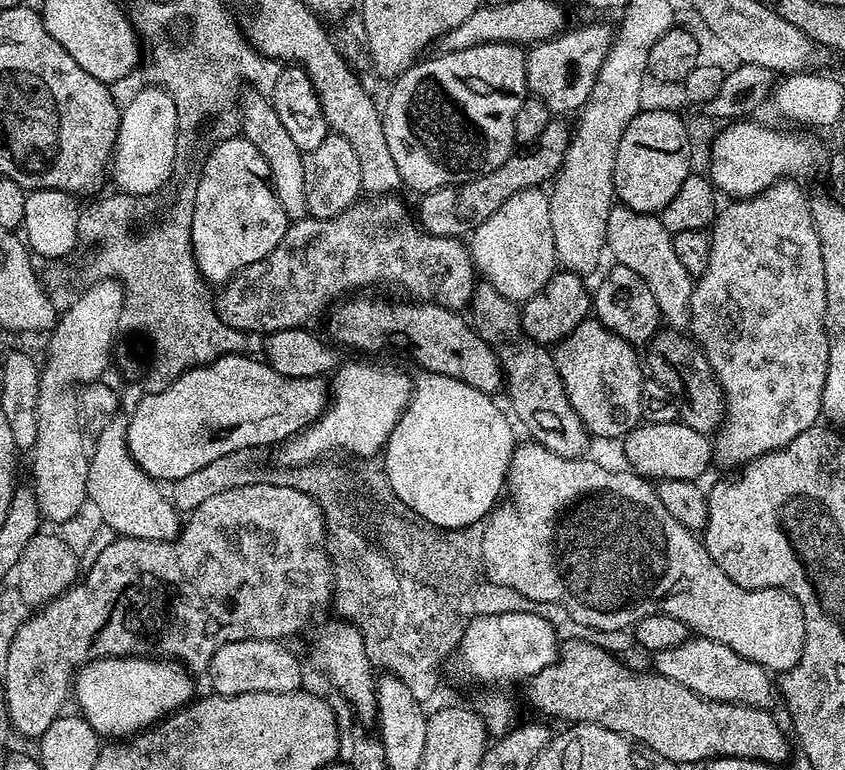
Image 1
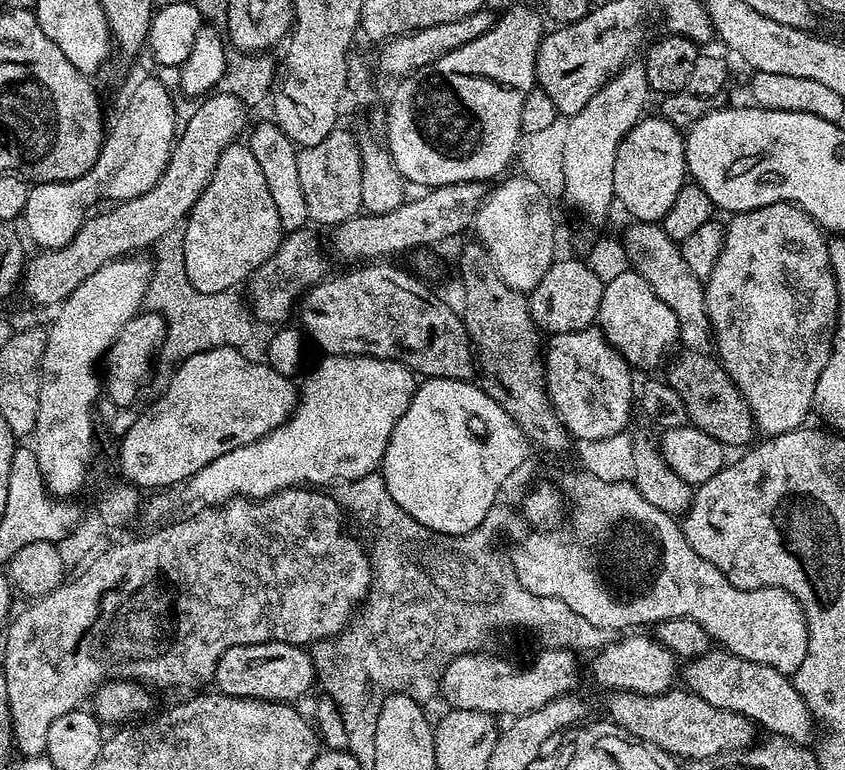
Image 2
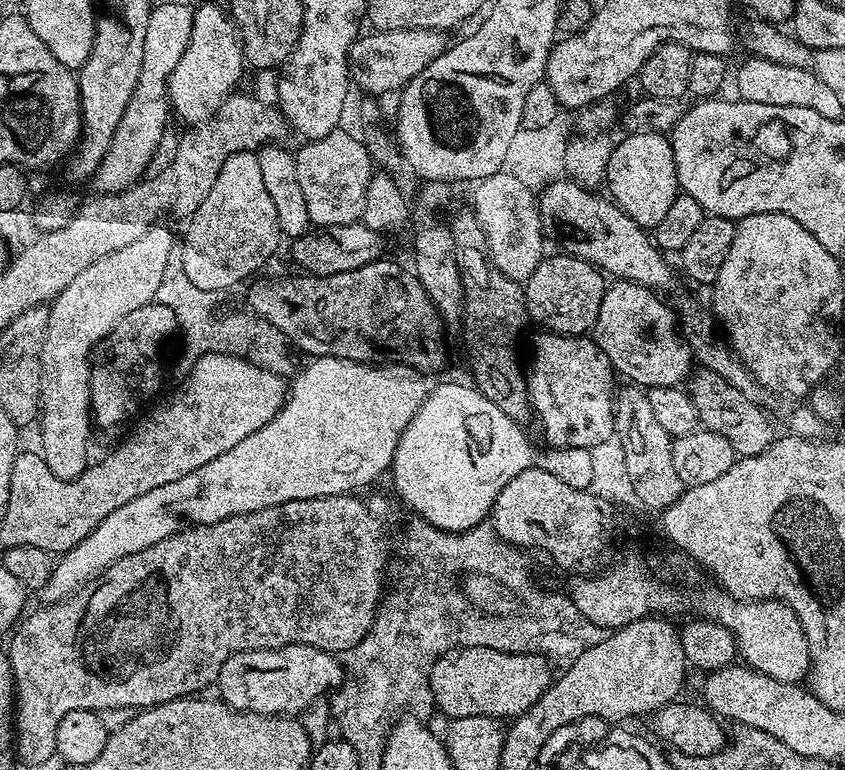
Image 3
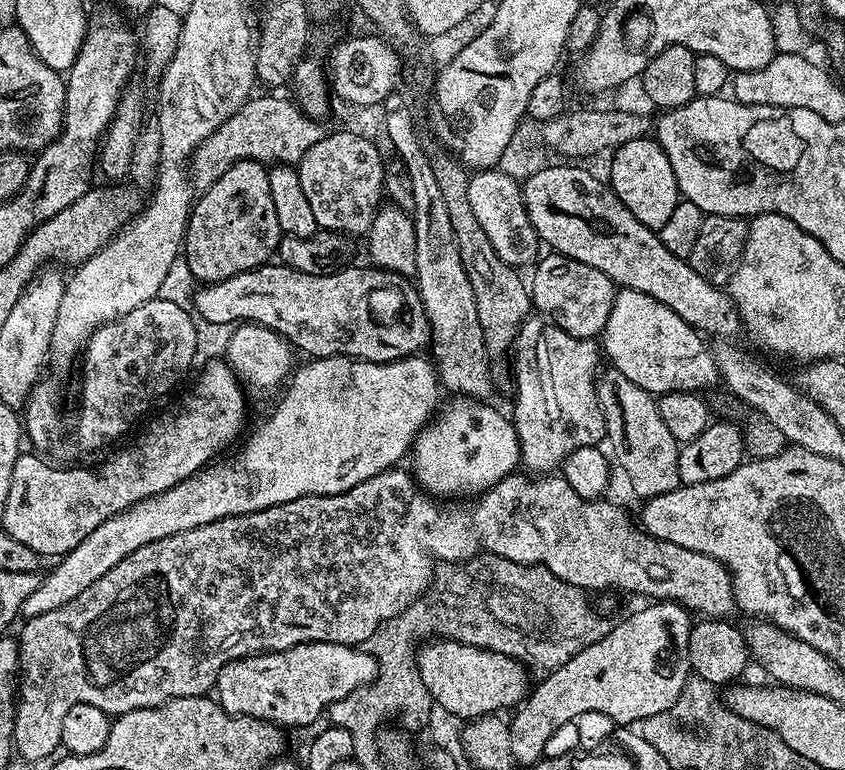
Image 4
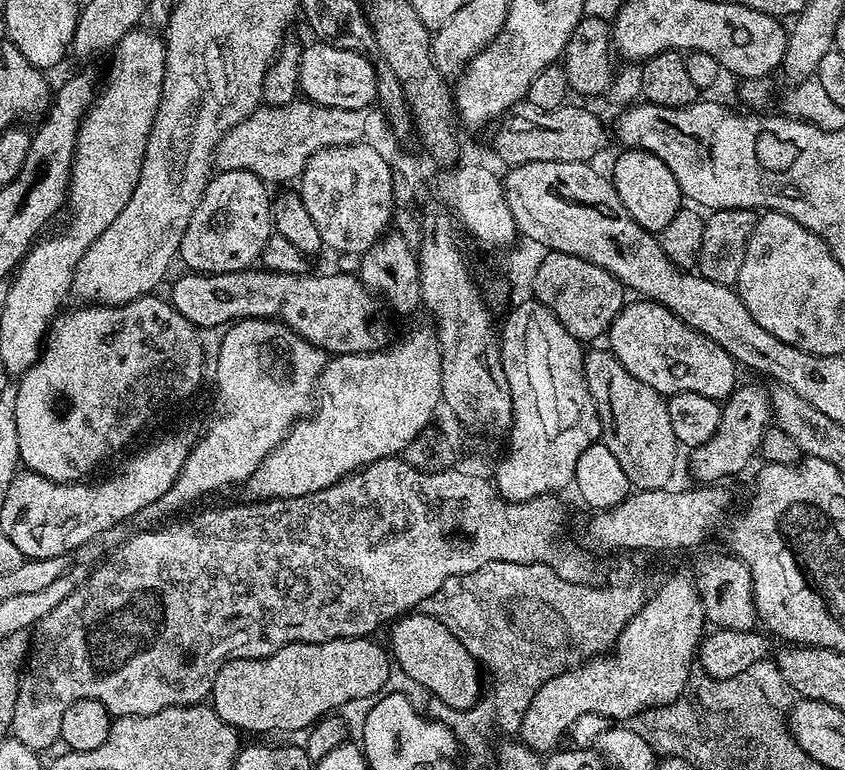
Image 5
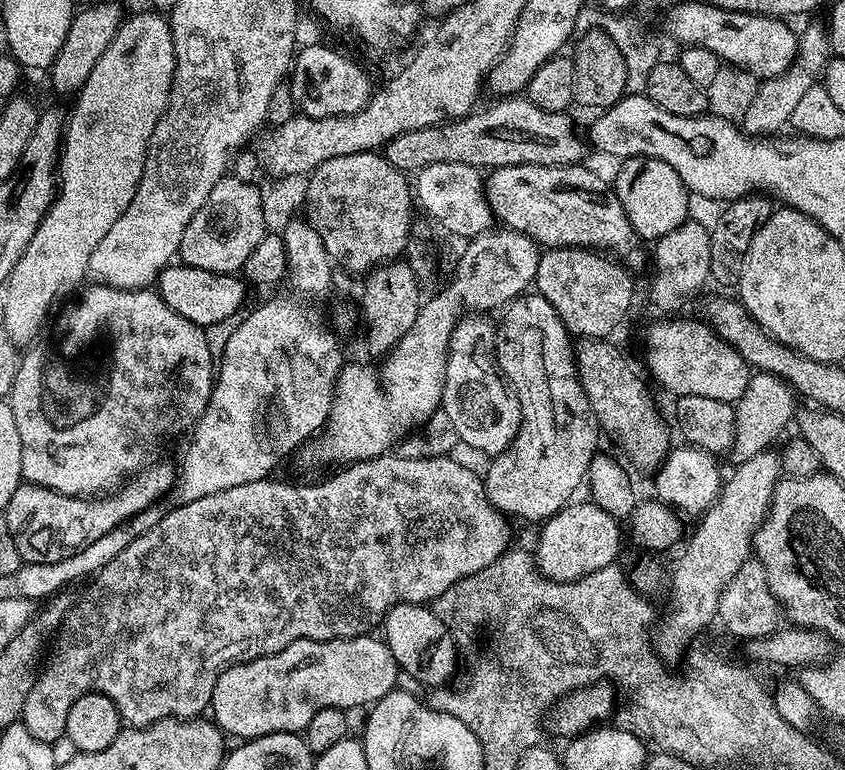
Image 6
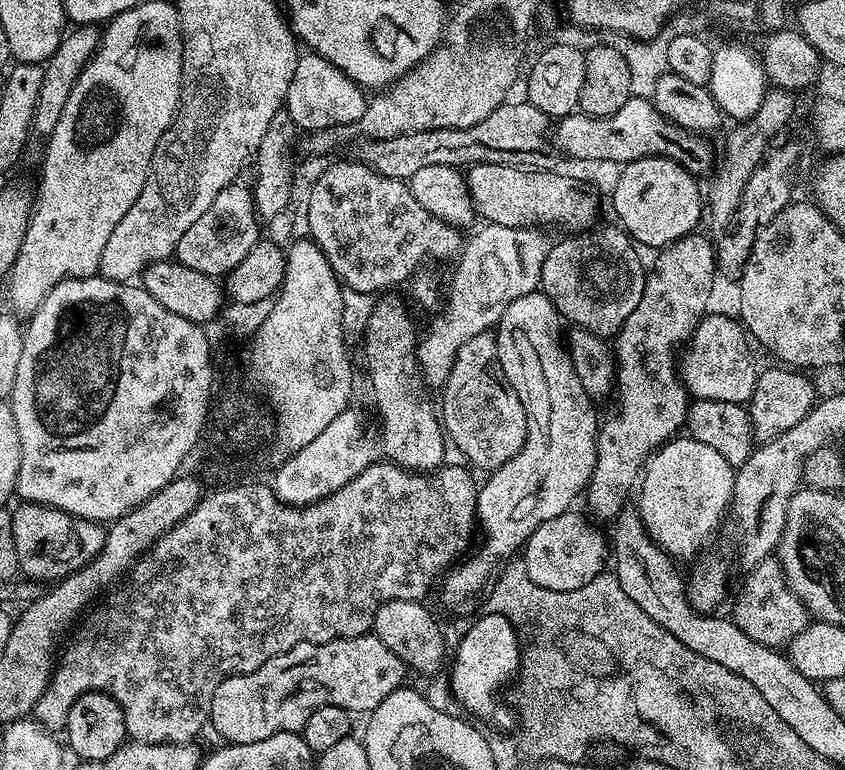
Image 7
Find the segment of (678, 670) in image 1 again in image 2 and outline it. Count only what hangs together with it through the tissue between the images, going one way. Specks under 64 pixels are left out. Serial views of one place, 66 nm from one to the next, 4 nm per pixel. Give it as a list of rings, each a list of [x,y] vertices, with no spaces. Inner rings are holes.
[[[709,650],[689,659],[683,665],[682,680],[683,676],[683,687],[687,691],[710,702],[710,706],[718,706],[718,710],[730,710],[750,718],[763,731],[765,728],[765,733],[792,739],[800,745],[807,745],[813,739],[814,721],[810,710],[806,702],[802,702],[791,679],[783,672],[762,666],[762,662],[738,658],[727,650]]]

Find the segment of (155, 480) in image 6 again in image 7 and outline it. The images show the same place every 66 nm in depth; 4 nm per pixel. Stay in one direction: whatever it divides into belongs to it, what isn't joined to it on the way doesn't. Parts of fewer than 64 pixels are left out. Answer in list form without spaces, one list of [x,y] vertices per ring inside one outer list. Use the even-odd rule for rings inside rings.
[[[20,502],[17,505],[17,508],[13,507],[11,509],[14,546],[18,550],[20,572],[29,581],[43,582],[42,580],[48,580],[47,582],[55,582],[62,580],[70,573],[79,570],[83,564],[93,560],[95,556],[99,556],[106,535],[106,528],[103,523],[87,520],[86,518],[78,518],[69,512],[63,512],[57,508],[48,508],[45,504]]]

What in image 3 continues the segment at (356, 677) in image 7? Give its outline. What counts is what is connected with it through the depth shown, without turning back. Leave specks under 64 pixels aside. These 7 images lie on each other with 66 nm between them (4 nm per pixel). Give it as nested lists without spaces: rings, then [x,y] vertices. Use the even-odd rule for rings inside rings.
[[[305,644],[259,648],[239,652],[222,662],[218,696],[239,712],[295,717],[300,714],[296,712],[306,711],[323,692],[328,694],[339,688],[344,677],[341,661],[320,648]]]

